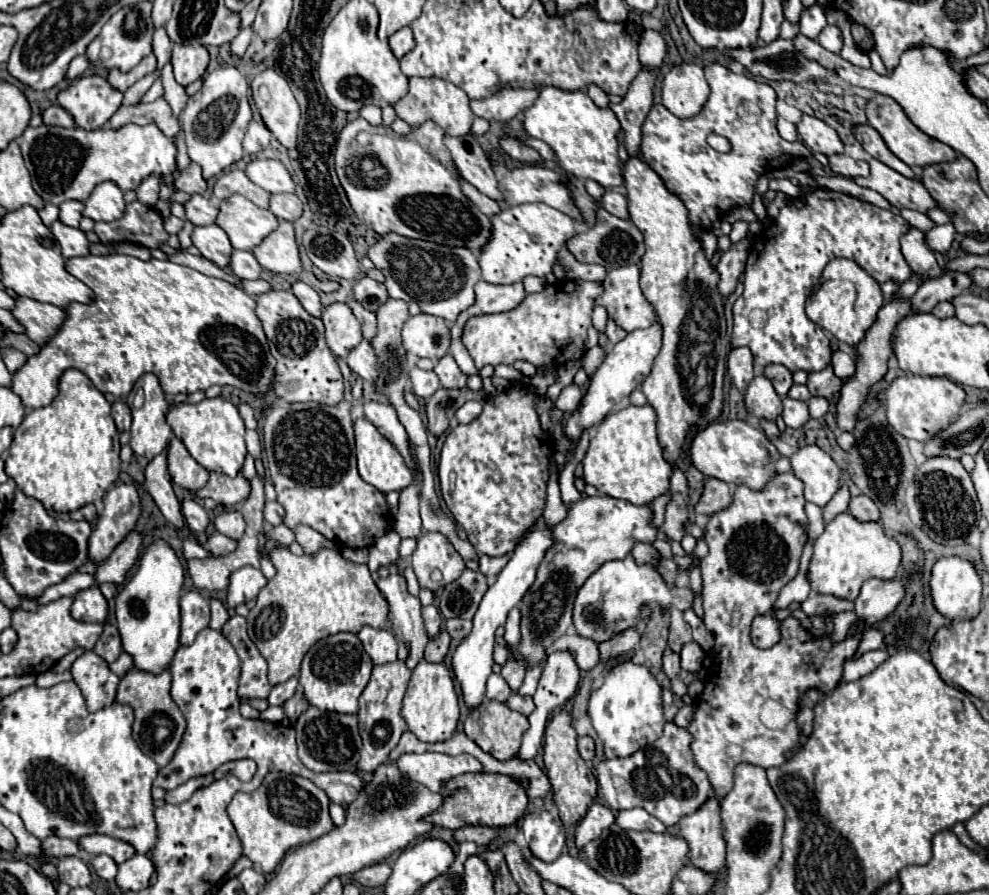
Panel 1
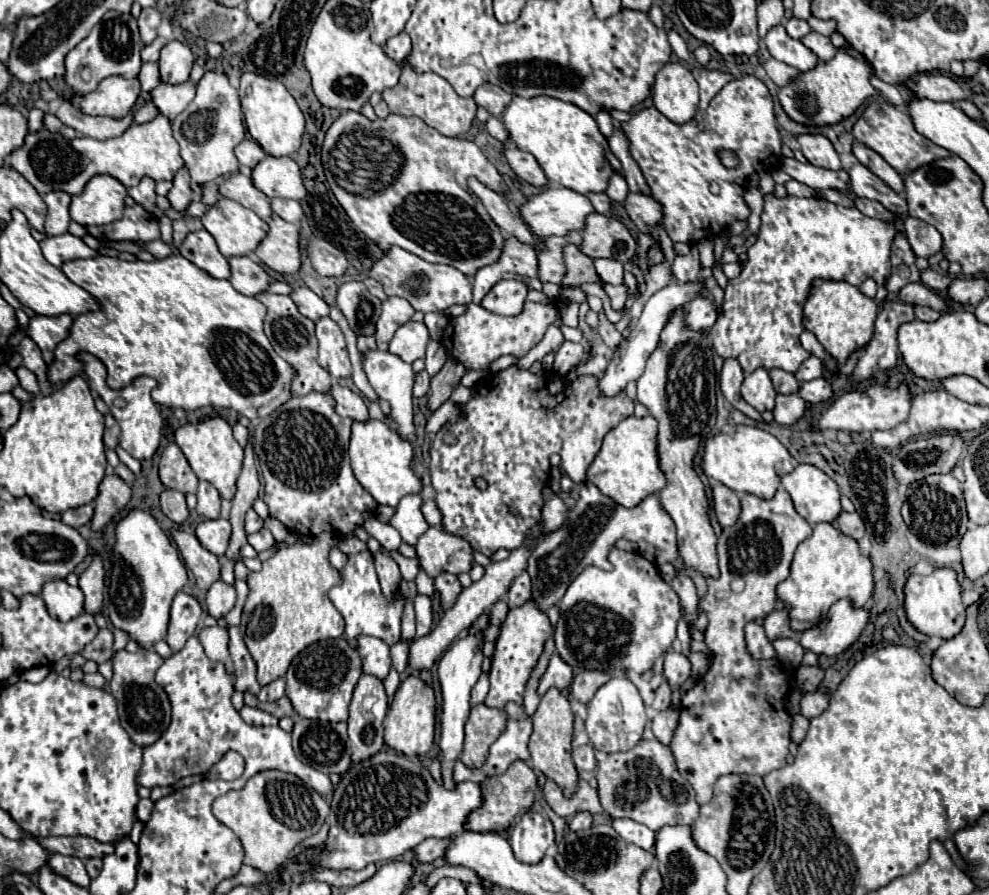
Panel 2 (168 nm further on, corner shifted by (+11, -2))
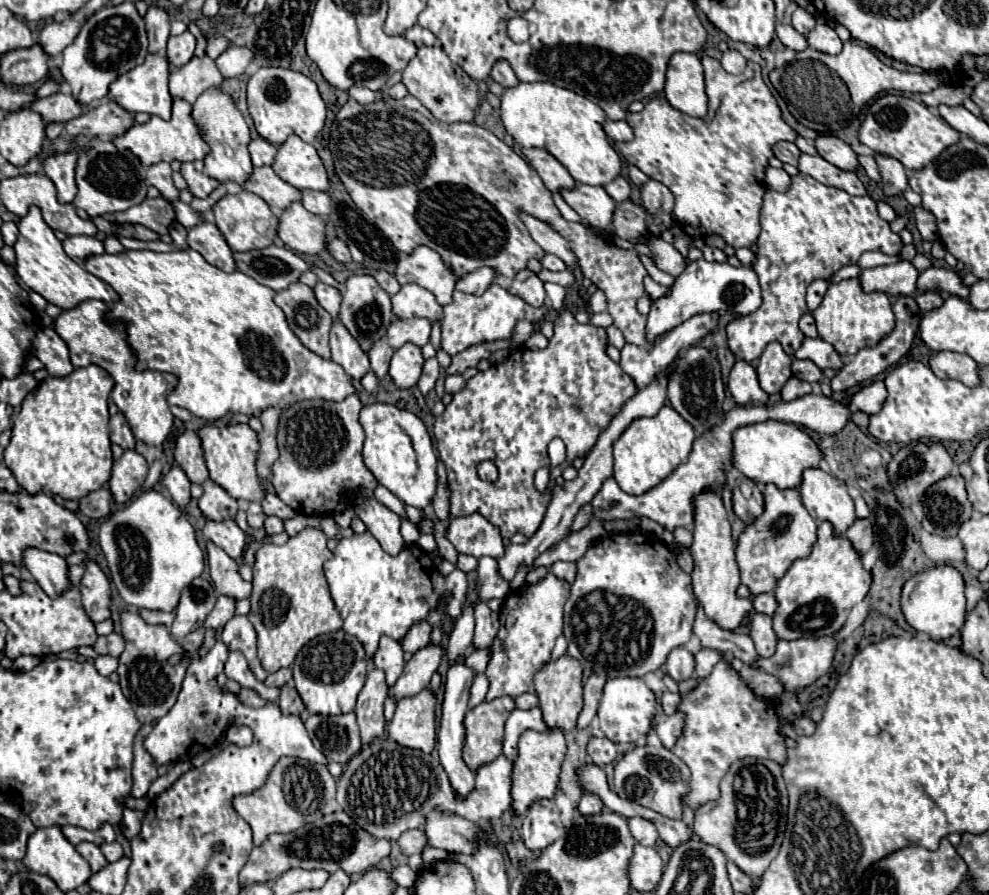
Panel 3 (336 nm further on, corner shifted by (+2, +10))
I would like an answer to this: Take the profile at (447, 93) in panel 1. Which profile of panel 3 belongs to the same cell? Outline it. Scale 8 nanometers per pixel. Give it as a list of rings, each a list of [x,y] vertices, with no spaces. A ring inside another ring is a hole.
[[[440,45],[420,47],[416,57],[402,71],[402,83],[408,93],[414,95],[430,113],[442,123],[458,123],[458,121],[474,121],[480,97],[478,83],[464,73],[462,67],[452,63]]]

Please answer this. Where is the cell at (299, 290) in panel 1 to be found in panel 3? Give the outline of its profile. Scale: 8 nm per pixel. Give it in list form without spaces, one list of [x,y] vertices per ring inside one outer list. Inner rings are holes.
[[[318,281],[314,285],[314,295],[318,299],[318,303],[332,315],[332,317],[338,317],[338,311],[340,311],[340,301],[342,301],[342,295],[330,287],[330,285],[324,285],[322,281]]]

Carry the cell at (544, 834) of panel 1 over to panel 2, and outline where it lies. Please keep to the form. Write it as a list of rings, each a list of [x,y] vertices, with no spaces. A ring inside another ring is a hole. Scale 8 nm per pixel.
[[[525,811],[523,815],[519,815],[509,835],[515,859],[519,859],[521,863],[539,863],[553,841],[553,825],[549,817],[539,811]]]

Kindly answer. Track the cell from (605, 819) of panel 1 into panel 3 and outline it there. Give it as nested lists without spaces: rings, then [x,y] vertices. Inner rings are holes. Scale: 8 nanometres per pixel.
[[[582,795],[580,803],[578,803],[578,811],[582,815],[596,815],[602,811],[602,807],[604,805],[600,803],[600,799],[596,799],[596,795]]]

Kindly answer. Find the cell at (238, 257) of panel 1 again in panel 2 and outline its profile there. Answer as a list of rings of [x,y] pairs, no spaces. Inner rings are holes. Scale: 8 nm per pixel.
[[[231,257],[231,279],[229,283],[243,295],[255,297],[259,293],[265,293],[267,287],[275,281],[261,263],[251,261],[249,257]]]

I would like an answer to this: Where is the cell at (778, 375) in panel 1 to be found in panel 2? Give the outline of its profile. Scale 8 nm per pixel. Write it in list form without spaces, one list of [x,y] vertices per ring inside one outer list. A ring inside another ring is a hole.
[[[771,369],[769,371],[771,379],[773,379],[773,387],[777,393],[797,393],[799,391],[799,381],[795,379],[793,373],[787,373],[783,369]]]

